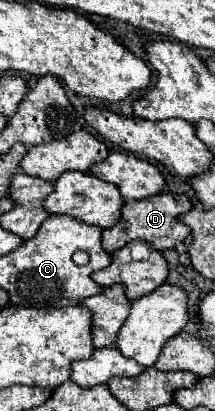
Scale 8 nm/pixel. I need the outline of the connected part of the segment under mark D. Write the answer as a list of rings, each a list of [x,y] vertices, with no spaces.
[[[163,192],[163,194],[157,194],[157,196],[151,196],[151,198],[145,198],[145,200],[131,200],[131,202],[125,202],[123,206],[123,212],[121,212],[121,220],[113,226],[113,228],[107,228],[103,230],[103,248],[113,254],[115,250],[123,248],[125,244],[129,244],[131,240],[147,240],[153,248],[157,250],[171,250],[175,248],[179,242],[183,242],[187,236],[189,236],[189,228],[177,228],[179,226],[179,216],[189,212],[193,208],[191,204],[191,198],[185,196],[185,194],[169,194],[169,192]]]

